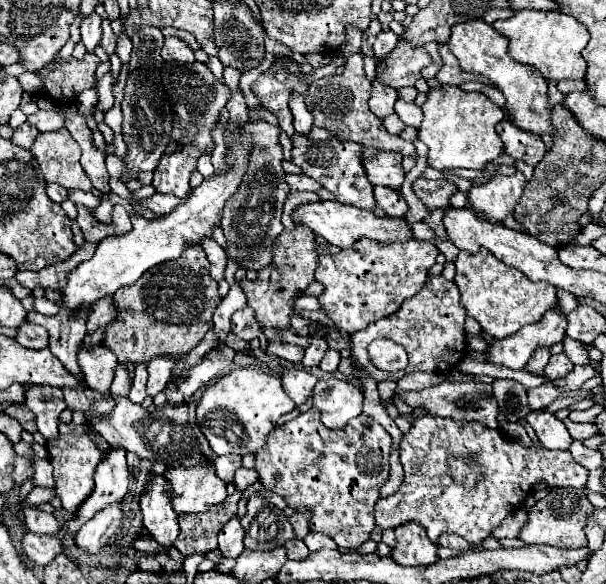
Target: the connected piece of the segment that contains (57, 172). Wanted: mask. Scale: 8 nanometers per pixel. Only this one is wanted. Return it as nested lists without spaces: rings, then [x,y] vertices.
[[[62,128],[58,132],[38,134],[30,152],[38,160],[46,182],[56,182],[68,190],[92,190],[92,184],[80,166],[78,142],[68,130]]]

